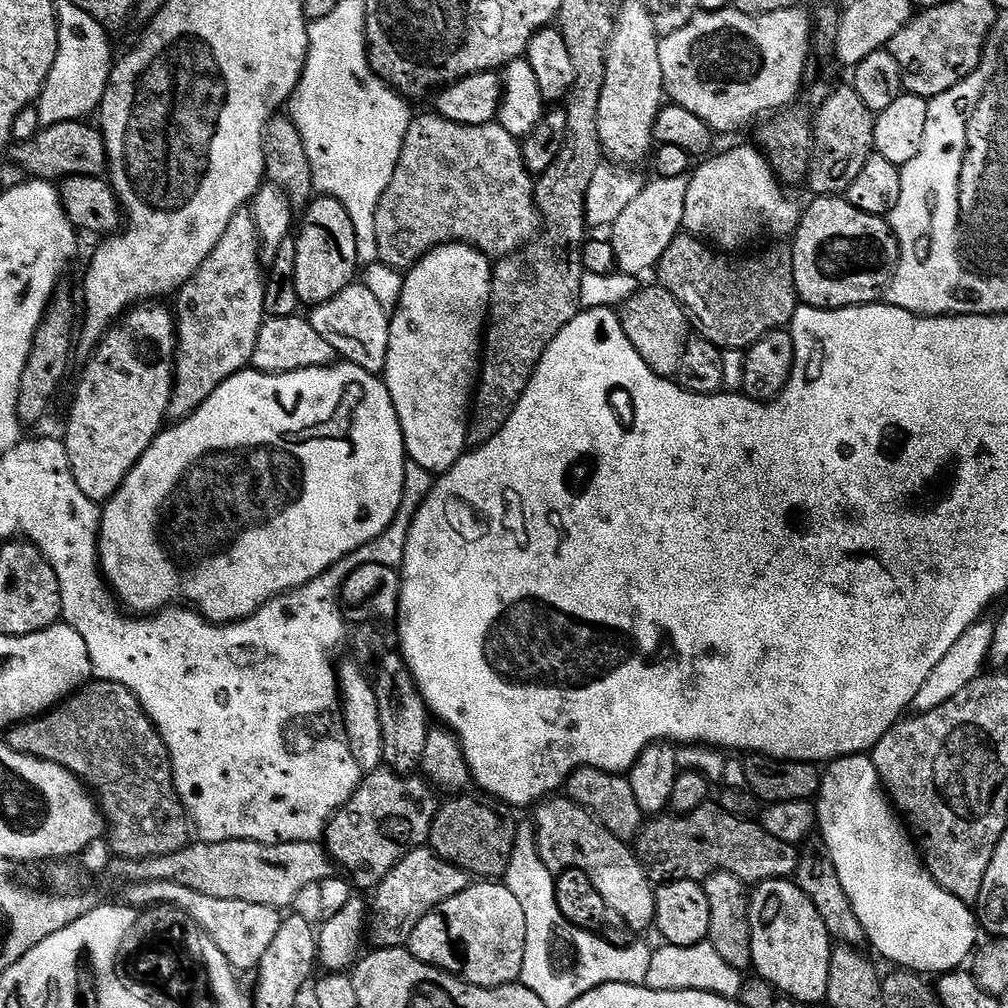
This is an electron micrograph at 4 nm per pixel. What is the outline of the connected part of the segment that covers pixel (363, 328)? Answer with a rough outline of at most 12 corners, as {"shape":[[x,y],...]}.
{"shape":[[353,282],[311,309],[337,357],[383,373],[390,314]]}

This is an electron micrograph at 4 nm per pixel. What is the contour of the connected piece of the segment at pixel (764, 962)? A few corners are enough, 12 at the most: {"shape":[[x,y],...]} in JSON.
{"shape":[[791,879],[748,909],[755,975],[827,1001],[834,941]]}

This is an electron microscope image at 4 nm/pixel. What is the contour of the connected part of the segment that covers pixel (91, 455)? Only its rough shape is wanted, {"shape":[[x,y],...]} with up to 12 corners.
{"shape":[[125,312],[76,384],[62,442],[106,502],[169,419],[176,317]]}

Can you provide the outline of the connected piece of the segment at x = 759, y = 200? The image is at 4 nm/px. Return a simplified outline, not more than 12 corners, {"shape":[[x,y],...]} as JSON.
{"shape":[[759,147],[695,165],[683,225],[789,228],[801,205]]}

